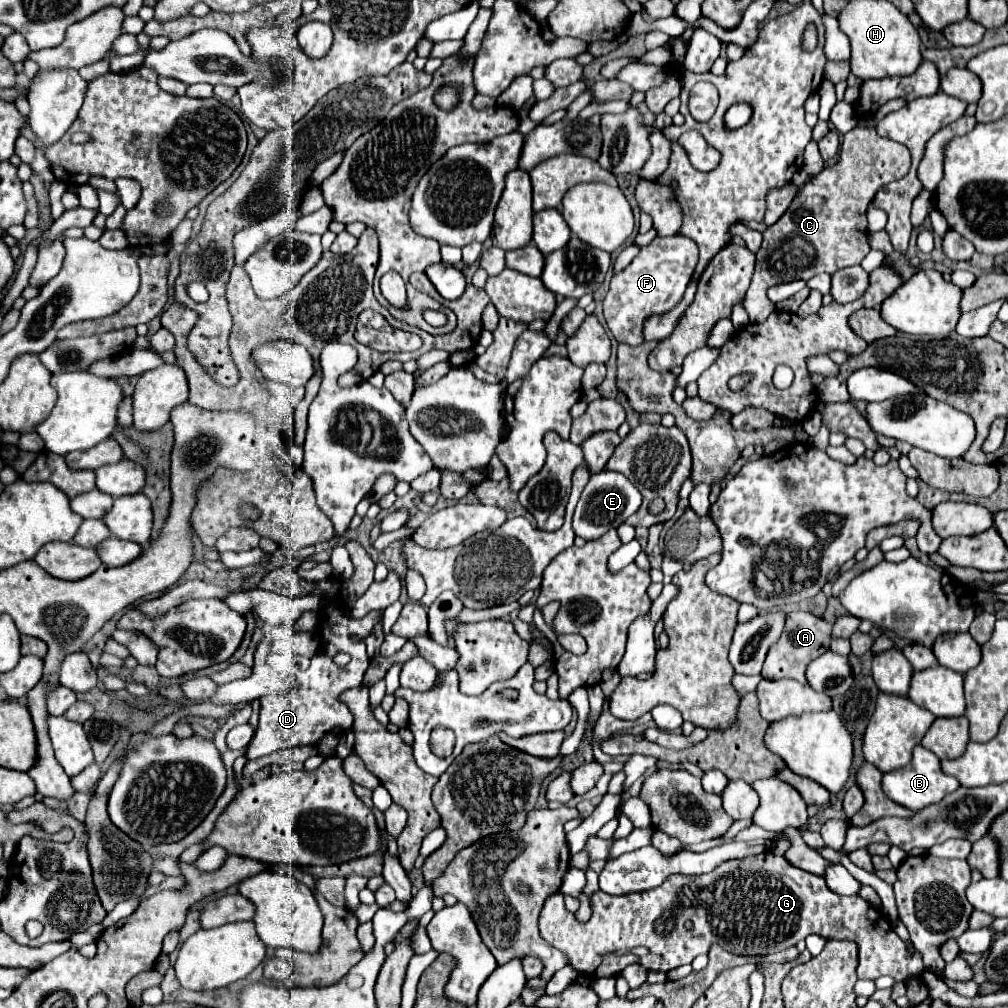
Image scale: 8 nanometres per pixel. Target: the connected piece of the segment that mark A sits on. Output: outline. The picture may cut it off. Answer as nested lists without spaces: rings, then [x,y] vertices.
[[[805,610],[789,612],[787,620],[785,620],[783,634],[779,636],[779,640],[767,652],[767,658],[765,658],[765,664],[763,664],[763,672],[761,672],[763,678],[769,678],[769,680],[793,678],[797,682],[807,682],[805,680],[807,662],[811,662],[813,658],[817,658],[819,654],[829,650],[831,630],[833,630],[833,624],[825,622],[823,618],[819,618],[819,616],[811,614],[811,612],[805,612]]]

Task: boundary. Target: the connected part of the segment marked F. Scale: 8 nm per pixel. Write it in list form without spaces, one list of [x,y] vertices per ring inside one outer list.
[[[683,236],[655,238],[649,246],[641,248],[633,262],[611,280],[611,290],[603,302],[605,320],[617,342],[639,346],[643,344],[643,324],[651,316],[667,314],[683,300],[685,288],[695,272],[699,248],[695,240]]]

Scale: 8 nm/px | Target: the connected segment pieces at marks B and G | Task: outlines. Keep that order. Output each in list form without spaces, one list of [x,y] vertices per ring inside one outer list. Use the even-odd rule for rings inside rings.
[[[915,746],[913,748],[913,758],[907,766],[899,768],[899,770],[893,770],[893,772],[887,772],[883,774],[883,792],[897,804],[909,808],[909,810],[921,810],[921,806],[927,806],[931,802],[939,802],[939,798],[947,796],[949,792],[957,790],[959,788],[959,782],[947,774],[941,772],[941,766],[939,766],[939,758],[923,748],[923,746]]]
[[[771,852],[727,860],[701,876],[671,874],[661,886],[645,892],[623,896],[595,892],[591,904],[593,914],[589,922],[577,922],[565,910],[559,894],[547,898],[539,930],[551,946],[569,956],[571,966],[595,978],[615,976],[629,964],[667,972],[691,964],[697,954],[707,954],[713,944],[743,956],[781,952],[809,934],[853,940],[859,948],[859,978],[877,980],[889,974],[895,982],[907,982],[923,972],[919,952],[913,950],[909,954],[907,944],[893,932],[889,920],[863,898],[833,894],[823,876],[809,874]],[[685,920],[693,922],[691,930],[685,928]]]

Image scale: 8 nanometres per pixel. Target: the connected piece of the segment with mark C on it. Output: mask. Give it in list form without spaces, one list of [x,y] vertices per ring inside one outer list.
[[[855,126],[853,130],[849,130],[841,140],[839,162],[833,166],[827,166],[821,174],[805,182],[799,188],[787,212],[763,232],[763,244],[757,252],[757,264],[755,264],[755,274],[749,286],[749,294],[761,296],[767,292],[767,288],[777,284],[785,284],[791,280],[807,282],[809,278],[817,274],[823,274],[823,272],[833,274],[839,268],[859,264],[871,250],[867,242],[867,218],[865,218],[871,198],[877,194],[879,184],[887,184],[891,180],[903,178],[909,166],[911,166],[911,156],[903,144],[891,142],[889,138],[879,136],[875,128],[871,126]]]

